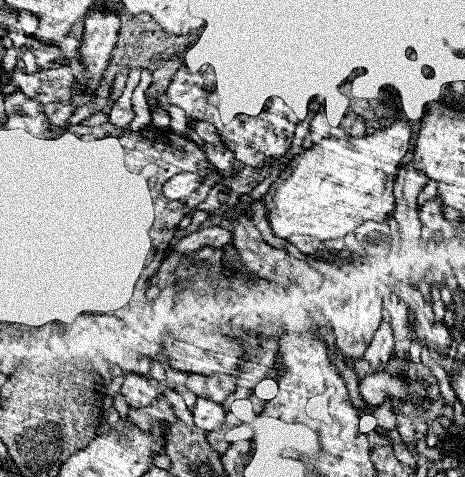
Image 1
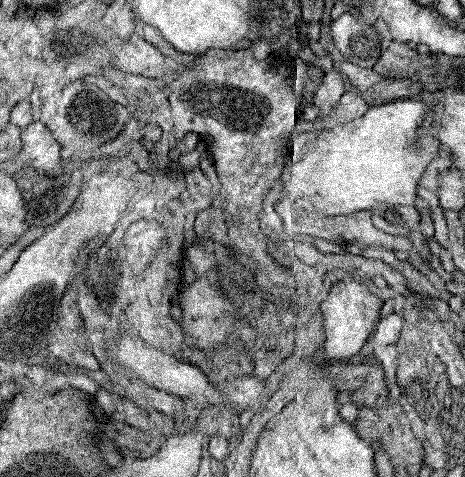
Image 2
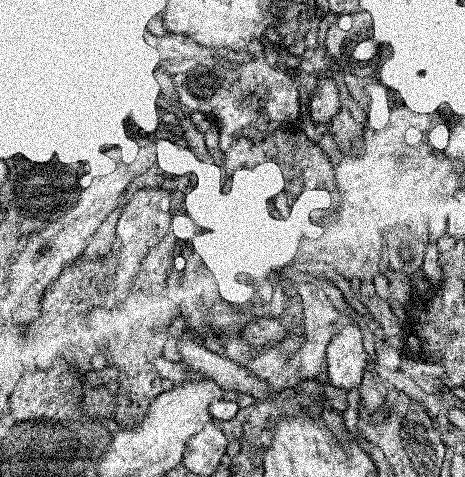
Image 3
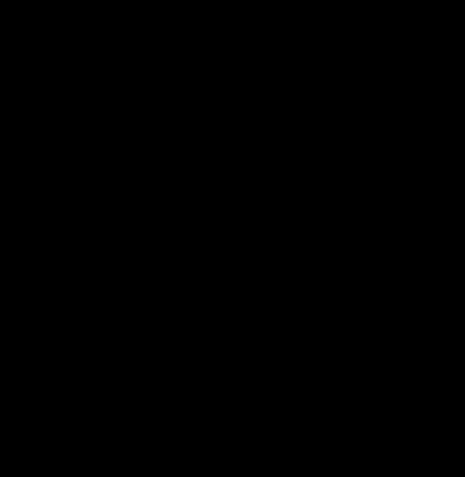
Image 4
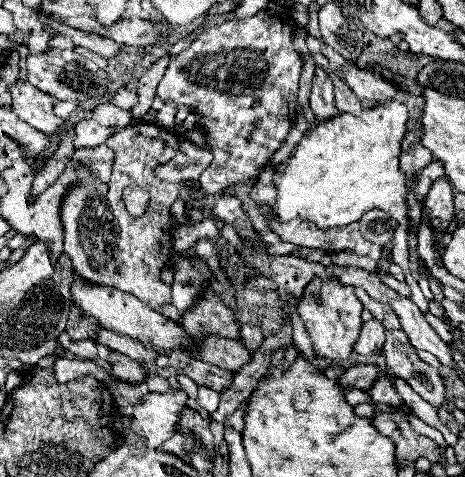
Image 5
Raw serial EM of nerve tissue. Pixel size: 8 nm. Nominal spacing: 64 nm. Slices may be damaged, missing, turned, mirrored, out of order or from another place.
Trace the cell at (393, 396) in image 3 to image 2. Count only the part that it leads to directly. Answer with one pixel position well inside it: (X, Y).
(388, 428)

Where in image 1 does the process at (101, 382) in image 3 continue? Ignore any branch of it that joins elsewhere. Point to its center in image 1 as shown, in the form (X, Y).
(137, 392)

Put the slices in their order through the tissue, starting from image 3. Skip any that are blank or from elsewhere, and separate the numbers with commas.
3, 2, 5, 1

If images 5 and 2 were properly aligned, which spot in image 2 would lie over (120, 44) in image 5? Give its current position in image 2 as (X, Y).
(126, 70)

